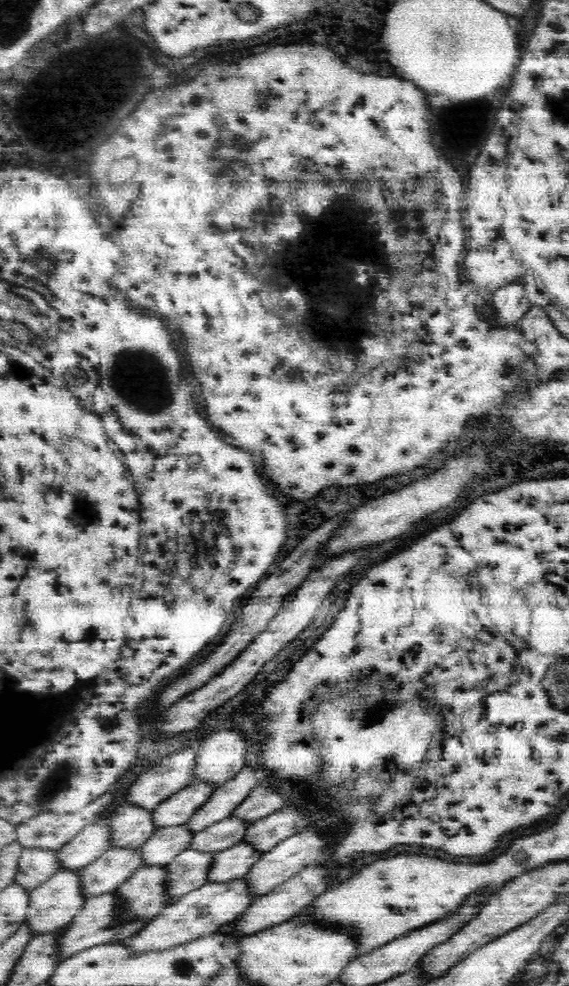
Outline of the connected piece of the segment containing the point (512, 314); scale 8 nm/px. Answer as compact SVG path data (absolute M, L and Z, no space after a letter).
M521 282L510 284L494 292L494 310L498 326L512 326L528 312L530 304L520 284Z

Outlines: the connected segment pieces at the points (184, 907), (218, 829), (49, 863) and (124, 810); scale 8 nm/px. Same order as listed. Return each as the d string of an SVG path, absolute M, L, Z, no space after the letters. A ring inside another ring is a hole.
M246 877L235 878L230 882L208 881L200 888L192 890L170 903L162 910L162 914L149 920L138 935L125 939L121 944L130 948L130 952L145 953L151 950L166 950L192 942L196 938L218 933L218 928L227 922L235 922L252 902L256 902L257 897L250 895Z
M230 815L221 822L212 824L212 826L195 834L190 849L208 851L212 854L226 850L240 844L250 826L250 822Z
M25 848L20 856L14 882L30 892L61 870L55 850Z
M140 806L118 807L105 821L111 828L114 847L140 849L157 832L153 812Z

